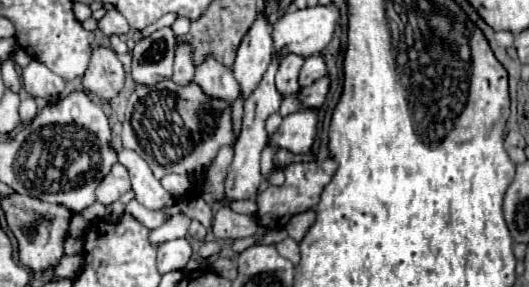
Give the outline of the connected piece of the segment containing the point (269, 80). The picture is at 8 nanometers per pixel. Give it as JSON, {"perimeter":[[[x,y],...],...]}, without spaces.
{"perimeter":[[[273,57],[267,73],[263,75],[263,81],[259,83],[259,87],[251,93],[251,97],[245,101],[245,115],[243,115],[243,129],[241,135],[237,139],[237,143],[233,145],[235,155],[233,155],[233,163],[229,167],[229,175],[225,181],[225,197],[229,201],[233,199],[251,199],[257,193],[259,181],[261,181],[261,173],[259,173],[259,155],[263,151],[263,147],[267,145],[267,131],[265,131],[265,119],[279,111],[281,105],[281,95],[275,87],[275,73],[279,67],[279,57]]]}

